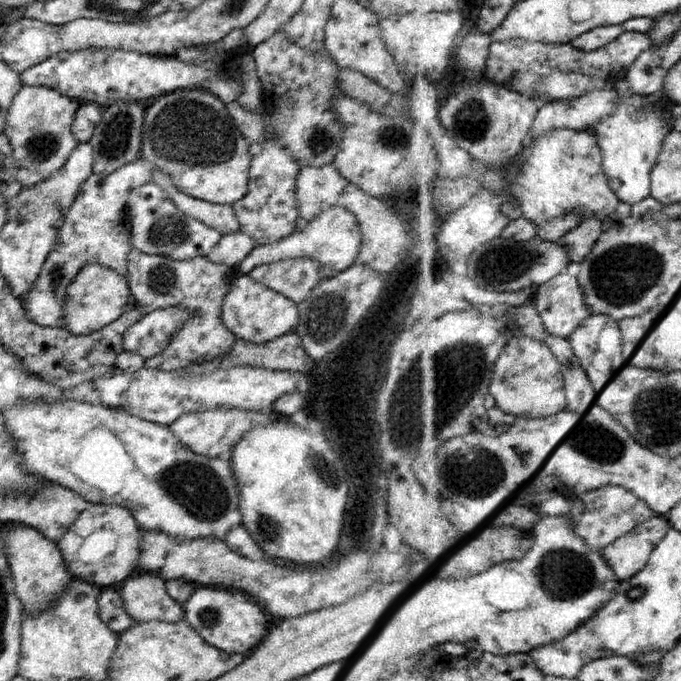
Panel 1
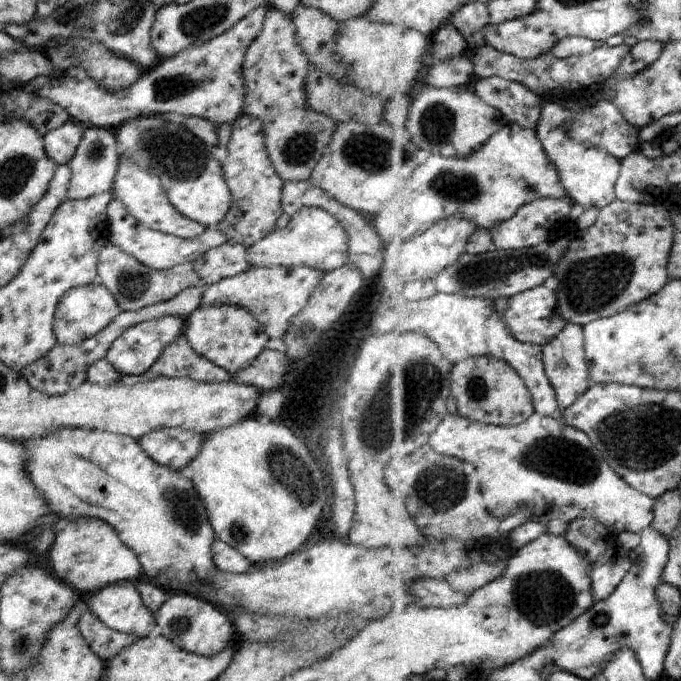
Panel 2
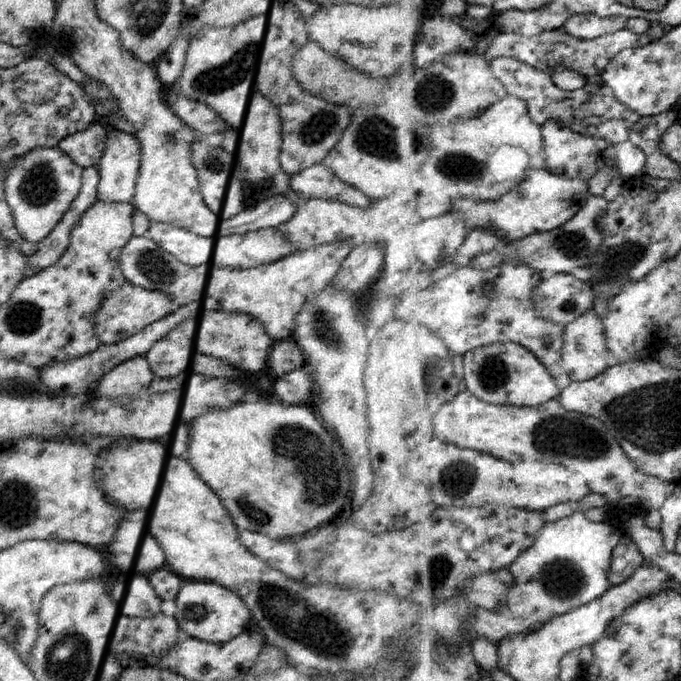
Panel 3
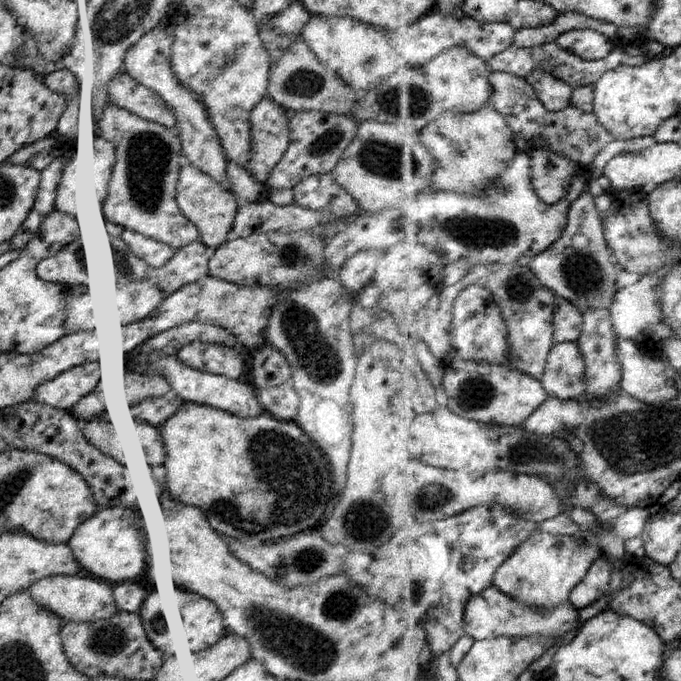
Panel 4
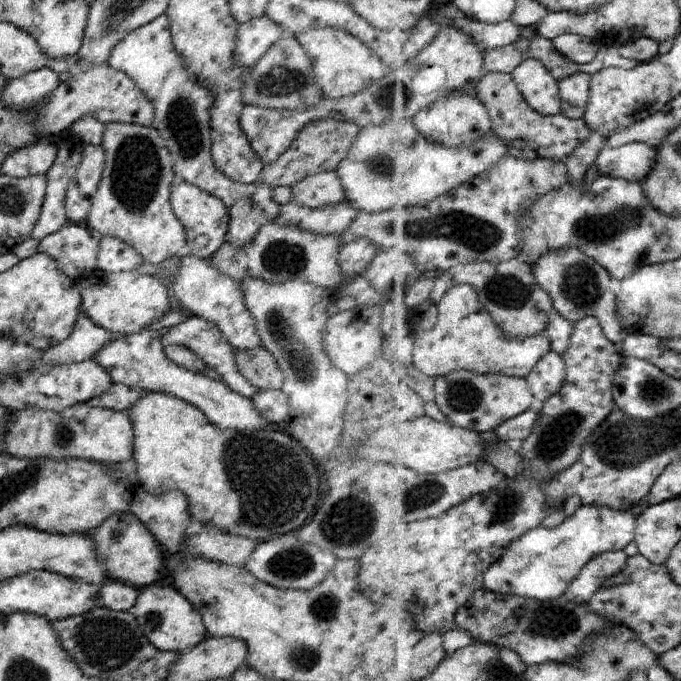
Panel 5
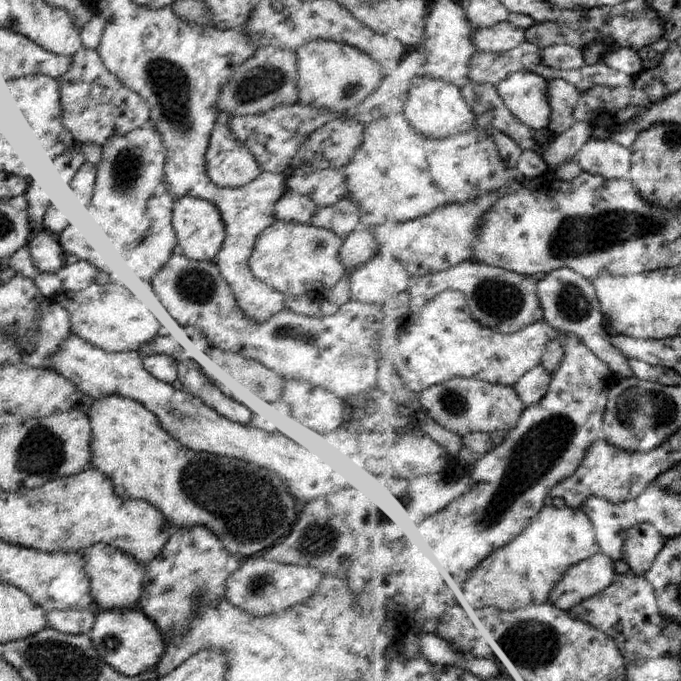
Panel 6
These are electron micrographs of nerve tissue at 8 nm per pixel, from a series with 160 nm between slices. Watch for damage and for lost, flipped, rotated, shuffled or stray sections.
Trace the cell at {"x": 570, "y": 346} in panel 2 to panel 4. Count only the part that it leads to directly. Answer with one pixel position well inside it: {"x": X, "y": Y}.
{"x": 565, "y": 378}

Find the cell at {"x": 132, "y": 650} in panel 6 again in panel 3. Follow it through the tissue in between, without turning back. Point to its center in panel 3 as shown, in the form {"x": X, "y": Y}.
{"x": 205, "y": 612}

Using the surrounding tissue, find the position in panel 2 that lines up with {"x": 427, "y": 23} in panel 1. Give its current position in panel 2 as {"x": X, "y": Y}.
{"x": 406, "y": 38}

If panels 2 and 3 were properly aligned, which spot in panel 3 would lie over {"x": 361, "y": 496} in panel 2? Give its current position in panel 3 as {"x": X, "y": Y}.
{"x": 386, "y": 482}

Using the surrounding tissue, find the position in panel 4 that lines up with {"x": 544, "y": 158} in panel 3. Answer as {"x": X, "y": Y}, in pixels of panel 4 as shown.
{"x": 538, "y": 176}

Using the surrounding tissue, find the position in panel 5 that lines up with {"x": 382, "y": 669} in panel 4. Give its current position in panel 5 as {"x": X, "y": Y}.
{"x": 370, "y": 671}

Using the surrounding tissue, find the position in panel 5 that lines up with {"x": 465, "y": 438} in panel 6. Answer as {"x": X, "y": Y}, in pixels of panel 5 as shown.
{"x": 474, "y": 432}

